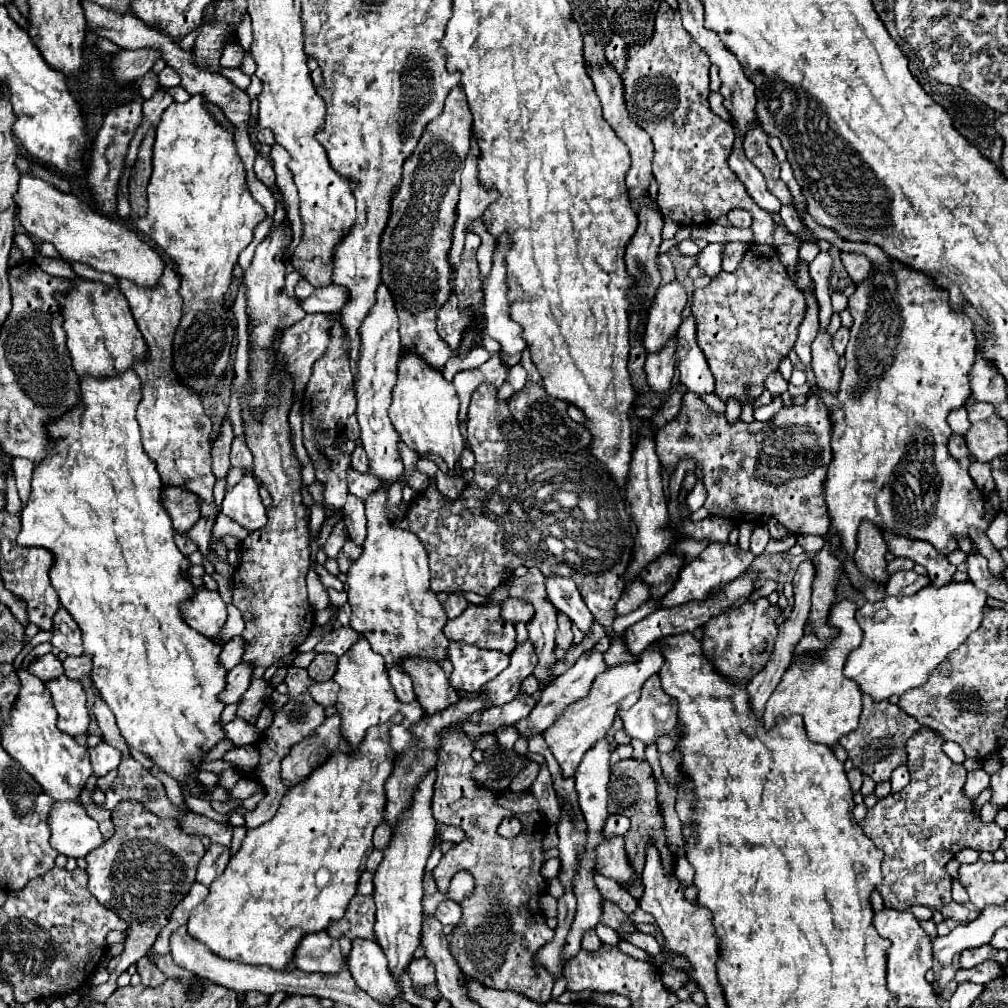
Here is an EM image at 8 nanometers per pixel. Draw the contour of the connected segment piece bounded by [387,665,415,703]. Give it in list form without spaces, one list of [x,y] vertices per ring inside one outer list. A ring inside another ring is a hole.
[[[397,665],[395,667],[389,667],[387,673],[389,673],[389,681],[391,681],[391,685],[393,685],[399,701],[405,701],[405,703],[415,701],[415,691],[413,691],[411,675],[407,675],[405,671],[399,671]]]

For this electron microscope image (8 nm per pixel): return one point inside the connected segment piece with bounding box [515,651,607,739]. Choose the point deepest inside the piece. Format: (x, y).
(574, 684)

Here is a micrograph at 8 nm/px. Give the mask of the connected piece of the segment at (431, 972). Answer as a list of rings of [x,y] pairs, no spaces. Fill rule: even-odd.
[[[427,957],[413,959],[411,965],[407,967],[407,973],[413,981],[413,991],[421,997],[429,985],[435,985],[435,967]]]

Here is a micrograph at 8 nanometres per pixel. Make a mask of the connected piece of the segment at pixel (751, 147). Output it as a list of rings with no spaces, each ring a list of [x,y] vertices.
[[[751,127],[751,131],[747,131],[745,135],[745,155],[763,171],[769,191],[783,205],[795,207],[789,187],[779,177],[779,161],[775,159],[775,155],[771,155],[771,147],[767,147],[767,139],[769,135],[763,131],[763,127]]]

